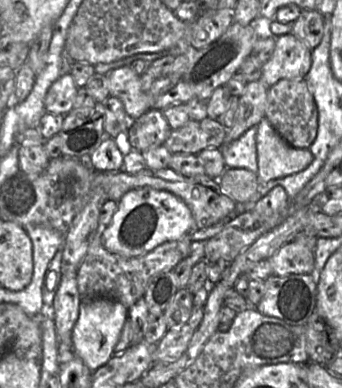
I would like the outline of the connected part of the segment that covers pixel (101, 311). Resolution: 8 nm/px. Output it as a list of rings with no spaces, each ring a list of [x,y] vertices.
[[[103,297],[82,299],[79,317],[72,331],[72,342],[77,356],[89,370],[96,371],[104,366],[114,355],[114,348],[128,318],[128,308],[122,303]]]

